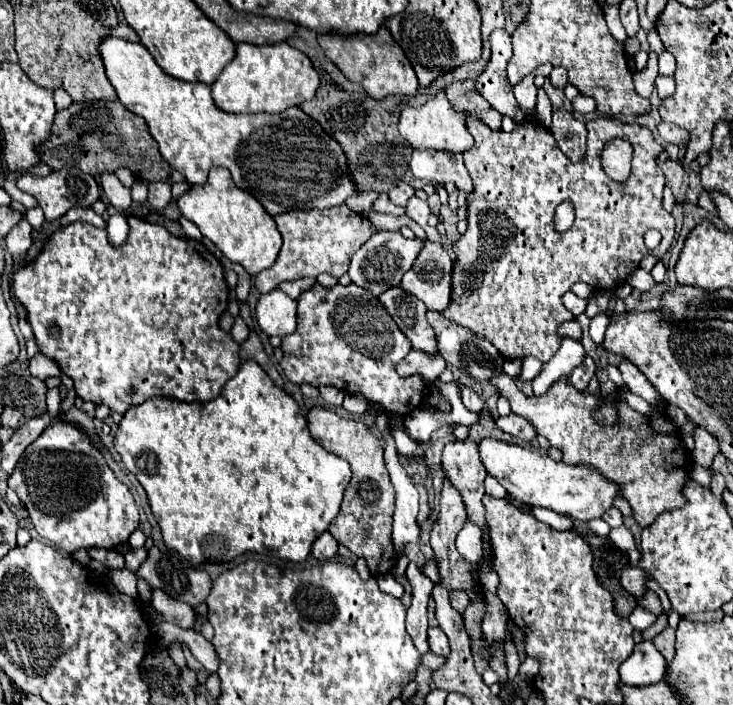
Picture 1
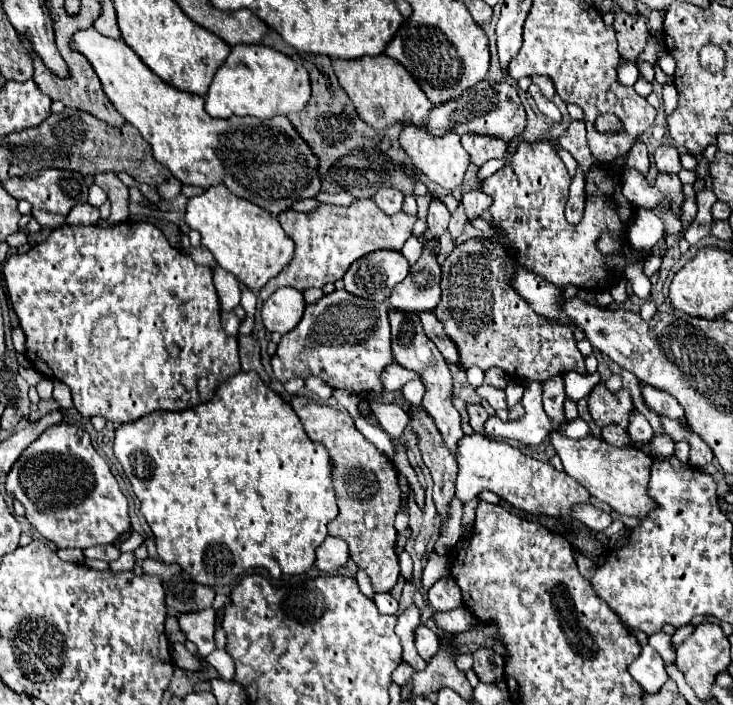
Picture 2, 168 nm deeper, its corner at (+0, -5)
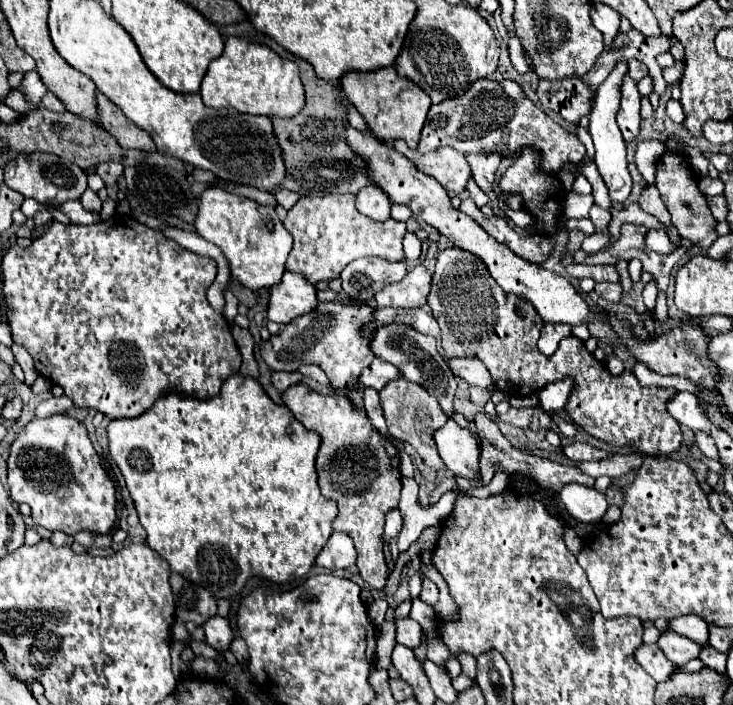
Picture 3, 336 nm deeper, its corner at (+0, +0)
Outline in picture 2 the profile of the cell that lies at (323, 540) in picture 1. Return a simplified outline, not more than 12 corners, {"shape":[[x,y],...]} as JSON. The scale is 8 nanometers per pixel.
{"shape":[[328,536],[316,550],[316,566],[334,572],[350,558],[342,538]]}

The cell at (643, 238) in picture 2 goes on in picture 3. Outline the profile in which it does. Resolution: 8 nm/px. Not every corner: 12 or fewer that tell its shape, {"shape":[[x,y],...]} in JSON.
{"shape":[[650,229],[646,245],[662,255],[674,253],[674,245],[662,229]]}

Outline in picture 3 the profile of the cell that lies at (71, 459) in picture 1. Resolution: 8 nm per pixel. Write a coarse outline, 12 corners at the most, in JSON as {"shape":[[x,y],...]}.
{"shape":[[34,417],[8,489],[48,531],[110,533],[116,487],[86,427]]}

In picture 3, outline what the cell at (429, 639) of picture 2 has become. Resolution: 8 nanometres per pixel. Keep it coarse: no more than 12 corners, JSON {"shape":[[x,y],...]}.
{"shape":[[414,619],[396,621],[396,641],[416,649],[422,627]]}

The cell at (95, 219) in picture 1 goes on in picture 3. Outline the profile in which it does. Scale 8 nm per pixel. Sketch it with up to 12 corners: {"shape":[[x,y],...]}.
{"shape":[[90,189],[82,195],[80,203],[86,211],[100,213],[102,201]]}

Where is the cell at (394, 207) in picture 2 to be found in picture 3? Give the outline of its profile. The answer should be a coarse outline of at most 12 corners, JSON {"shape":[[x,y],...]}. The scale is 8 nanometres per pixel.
{"shape":[[376,185],[356,193],[356,209],[374,221],[390,219],[390,199]]}

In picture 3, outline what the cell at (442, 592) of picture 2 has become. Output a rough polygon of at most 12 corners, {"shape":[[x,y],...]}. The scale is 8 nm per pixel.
{"shape":[[422,577],[422,591],[418,597],[434,607],[438,601],[438,587]]}

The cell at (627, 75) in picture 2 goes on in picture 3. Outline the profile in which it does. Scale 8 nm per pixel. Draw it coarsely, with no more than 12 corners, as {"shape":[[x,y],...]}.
{"shape":[[626,75],[616,115],[626,141],[638,137],[640,93]]}

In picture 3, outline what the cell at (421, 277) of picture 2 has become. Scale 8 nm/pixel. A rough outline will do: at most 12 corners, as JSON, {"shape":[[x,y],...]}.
{"shape":[[416,265],[374,295],[378,307],[420,307],[432,275]]}

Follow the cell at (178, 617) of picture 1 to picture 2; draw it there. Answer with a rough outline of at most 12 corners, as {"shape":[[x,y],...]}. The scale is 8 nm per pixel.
{"shape":[[212,608],[178,614],[180,630],[206,658],[214,650]]}

